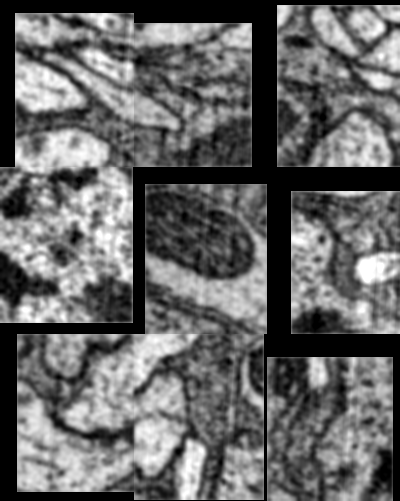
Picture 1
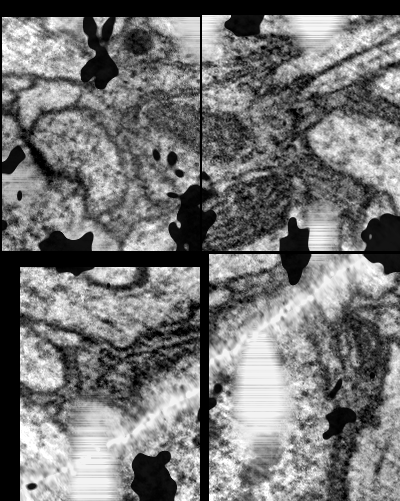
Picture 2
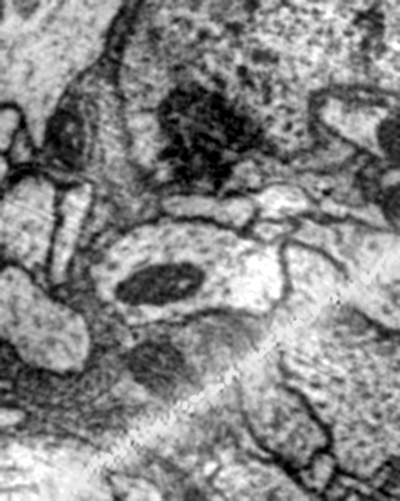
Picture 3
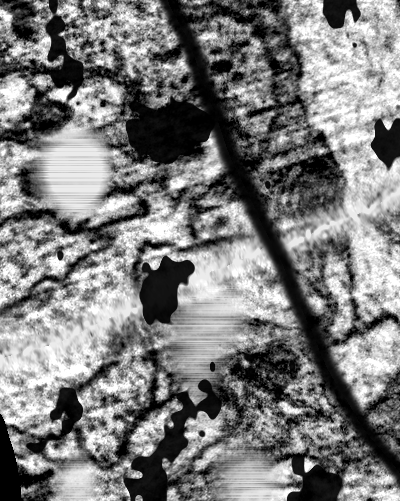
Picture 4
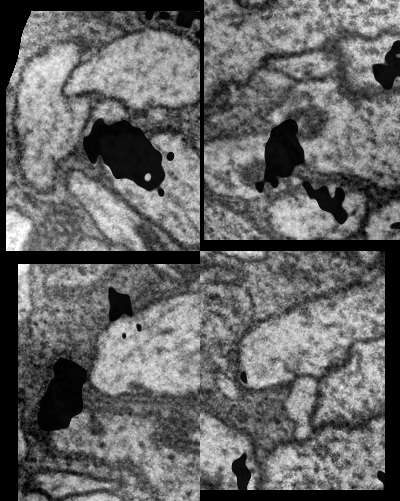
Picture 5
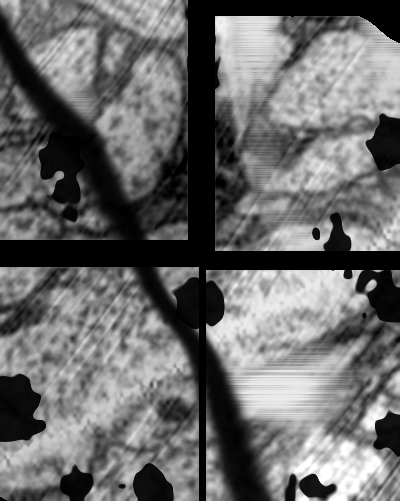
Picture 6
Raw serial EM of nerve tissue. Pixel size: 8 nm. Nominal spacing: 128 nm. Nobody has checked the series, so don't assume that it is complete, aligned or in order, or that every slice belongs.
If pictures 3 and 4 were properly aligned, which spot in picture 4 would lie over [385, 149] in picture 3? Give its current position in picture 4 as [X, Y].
[45, 131]

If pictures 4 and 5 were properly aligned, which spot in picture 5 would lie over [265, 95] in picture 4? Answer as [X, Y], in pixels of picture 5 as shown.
[48, 367]

